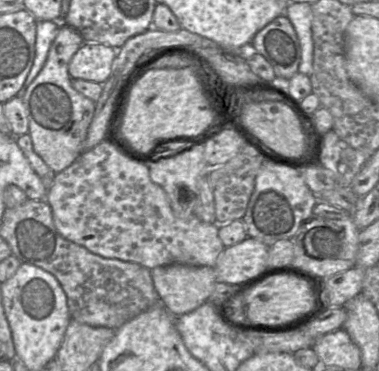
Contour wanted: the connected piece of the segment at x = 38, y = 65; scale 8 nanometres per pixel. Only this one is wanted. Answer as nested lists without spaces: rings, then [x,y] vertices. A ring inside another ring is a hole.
[[[37,20],[35,58],[31,70],[16,96],[23,99],[27,88],[41,71],[47,59],[50,46],[57,36],[62,24],[64,24],[62,21]]]

